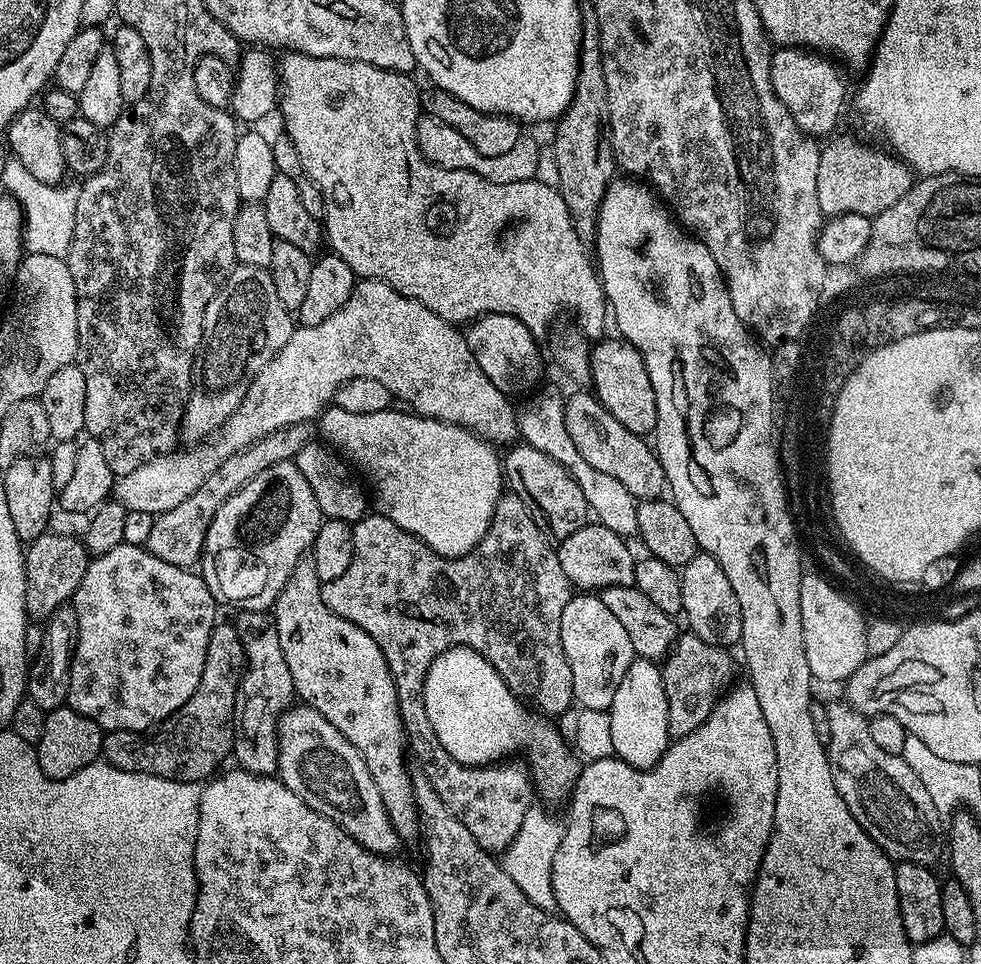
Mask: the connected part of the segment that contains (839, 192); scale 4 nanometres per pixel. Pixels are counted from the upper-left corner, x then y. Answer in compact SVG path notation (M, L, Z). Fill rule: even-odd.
M837 135L837 140L829 139L820 149L818 162L818 206L825 217L831 218L842 214L862 214L874 218L882 214L882 210L890 210L902 194L911 190L914 183L914 173L901 157L885 150L875 148L872 144L859 144L852 136Z

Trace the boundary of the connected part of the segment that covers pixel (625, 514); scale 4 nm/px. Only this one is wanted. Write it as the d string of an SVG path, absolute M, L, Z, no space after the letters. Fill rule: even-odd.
M533 391L523 401L525 404L519 405L516 413L519 439L525 444L534 446L534 450L542 450L542 454L552 456L564 466L564 469L574 478L574 482L582 486L582 494L586 494L591 515L602 526L606 526L606 530L614 530L614 534L625 538L635 537L638 526L636 497L630 494L630 490L626 490L626 486L622 486L622 482L618 482L618 478L610 478L610 474L602 474L602 470L594 470L594 466L590 466L590 462L586 462L586 458L578 454L578 446L574 446L574 441L570 438L570 430L566 430L565 397L559 396L556 392L540 391Z

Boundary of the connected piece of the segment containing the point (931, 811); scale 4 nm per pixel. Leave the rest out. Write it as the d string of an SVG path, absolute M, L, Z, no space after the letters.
M836 700L833 704L827 705L828 717L830 718L830 742L826 745L828 749L828 761L830 762L830 774L834 774L834 786L838 786L838 794L842 794L842 802L846 802L846 810L850 810L850 814L854 814L854 818L858 822L858 826L862 826L866 830L866 834L879 846L879 848L893 860L893 862L914 862L915 864L935 865L935 860L939 858L940 851L946 848L946 828L940 825L941 809L937 808L934 798L930 798L930 790L926 790L926 786L922 786L922 778L918 778L918 774L914 774L914 770L910 766L906 766L903 756L895 756L894 754L886 754L886 750L882 750L874 742L874 737L870 735L870 726L868 725L869 717L863 711L859 712L856 708L851 708L848 704Z

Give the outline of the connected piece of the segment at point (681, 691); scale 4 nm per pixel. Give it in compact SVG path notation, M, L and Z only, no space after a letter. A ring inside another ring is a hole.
M691 630L681 631L677 635L671 651L662 660L669 737L679 738L690 734L698 730L698 726L702 726L706 718L710 718L716 703L733 683L732 675L736 672L736 664L732 661L732 654L729 649L702 642L702 638L698 638Z

